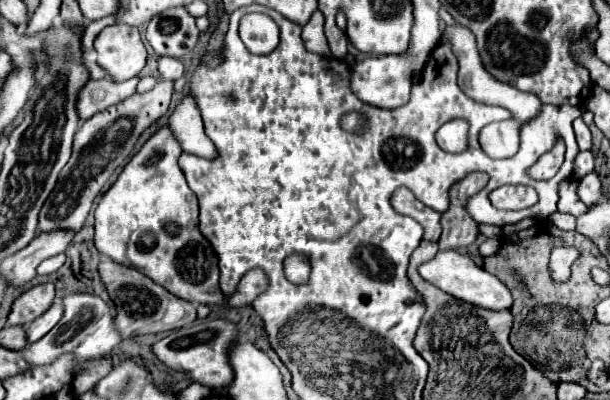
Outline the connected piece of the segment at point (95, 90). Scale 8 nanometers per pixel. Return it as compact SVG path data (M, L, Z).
M134 77L122 83L107 83L107 79L99 79L99 81L89 79L89 83L85 83L83 91L79 93L81 121L133 95L139 80L139 77Z

